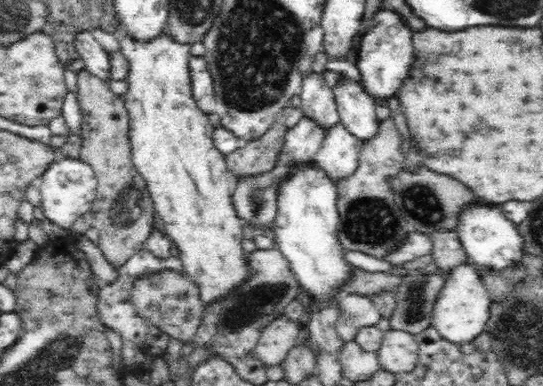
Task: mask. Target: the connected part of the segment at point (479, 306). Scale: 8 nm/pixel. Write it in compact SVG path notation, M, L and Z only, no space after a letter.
M474 263L460 265L446 274L446 287L440 290L432 307L431 327L446 342L461 345L471 343L486 330L490 320L490 293L483 284L481 275Z

